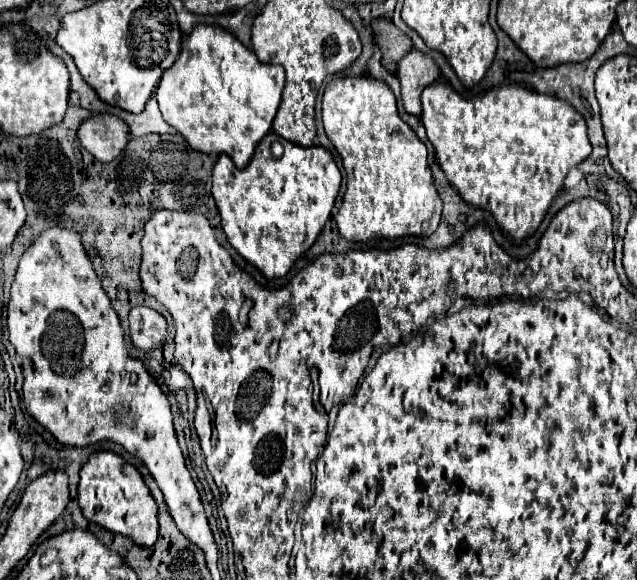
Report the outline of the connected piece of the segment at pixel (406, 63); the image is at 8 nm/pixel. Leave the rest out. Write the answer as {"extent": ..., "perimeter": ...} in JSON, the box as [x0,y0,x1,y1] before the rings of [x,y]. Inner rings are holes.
{"extent":[396,48,440,116],"perimeter":[[[412,48],[400,60],[396,74],[402,84],[402,102],[404,102],[406,112],[420,116],[420,112],[422,112],[420,94],[426,86],[436,82],[436,78],[440,76],[440,68],[428,54]]]}

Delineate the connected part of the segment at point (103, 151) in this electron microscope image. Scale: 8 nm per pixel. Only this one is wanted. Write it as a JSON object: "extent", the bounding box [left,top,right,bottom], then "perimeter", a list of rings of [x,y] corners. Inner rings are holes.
{"extent":[80,114,128,162],"perimeter":[[[94,114],[80,124],[80,144],[100,162],[112,162],[128,142],[128,126],[112,114]]]}

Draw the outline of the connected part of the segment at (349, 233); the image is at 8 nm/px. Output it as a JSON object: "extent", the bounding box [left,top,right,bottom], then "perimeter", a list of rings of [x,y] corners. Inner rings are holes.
{"extent":[322,74,442,242],"perimeter":[[[368,74],[332,80],[322,96],[322,120],[326,136],[342,156],[342,166],[348,180],[342,208],[336,216],[338,232],[352,242],[366,242],[372,238],[430,236],[438,228],[442,200],[434,188],[426,146],[420,142],[416,132],[400,118],[390,86],[384,80],[376,80]]]}

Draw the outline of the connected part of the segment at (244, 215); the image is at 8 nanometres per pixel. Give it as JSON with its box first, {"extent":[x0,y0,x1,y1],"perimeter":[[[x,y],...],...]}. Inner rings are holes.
{"extent":[212,132,340,278],"perimeter":[[[270,132],[258,144],[244,170],[236,168],[228,154],[218,158],[212,172],[212,194],[222,218],[222,228],[236,252],[266,278],[282,278],[322,232],[338,196],[340,180],[336,160],[326,148],[296,146]],[[276,140],[284,146],[280,160],[270,152]]]}

